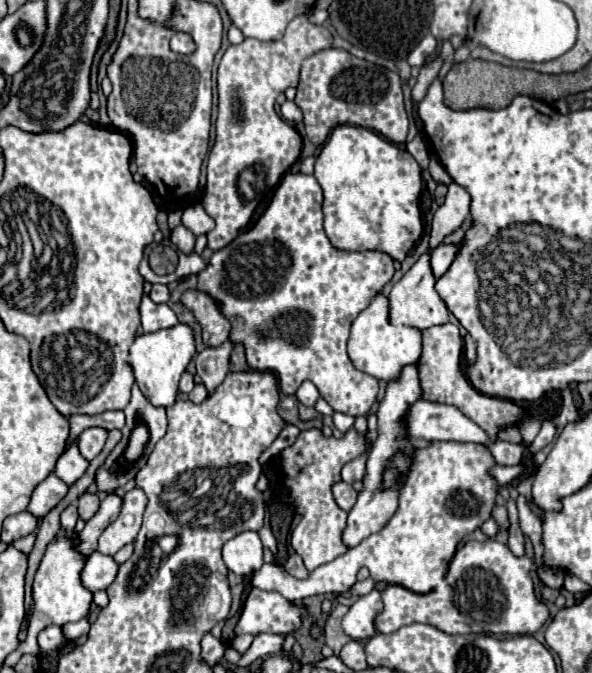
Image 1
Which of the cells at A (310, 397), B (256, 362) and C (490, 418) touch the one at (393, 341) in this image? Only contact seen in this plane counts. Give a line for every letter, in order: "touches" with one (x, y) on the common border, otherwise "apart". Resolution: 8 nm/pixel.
A: apart
B: touches (348, 339)
C: touches (422, 347)

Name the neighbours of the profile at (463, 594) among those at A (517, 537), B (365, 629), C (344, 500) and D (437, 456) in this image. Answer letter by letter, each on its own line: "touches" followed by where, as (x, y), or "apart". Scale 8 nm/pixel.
A: touches (510, 549)
B: touches (378, 613)
C: apart
D: touches (431, 588)

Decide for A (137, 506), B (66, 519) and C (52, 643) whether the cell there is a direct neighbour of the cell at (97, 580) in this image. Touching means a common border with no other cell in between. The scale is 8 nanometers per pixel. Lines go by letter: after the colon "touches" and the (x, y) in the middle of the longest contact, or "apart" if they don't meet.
A: touches (103, 553)
B: apart
C: apart

